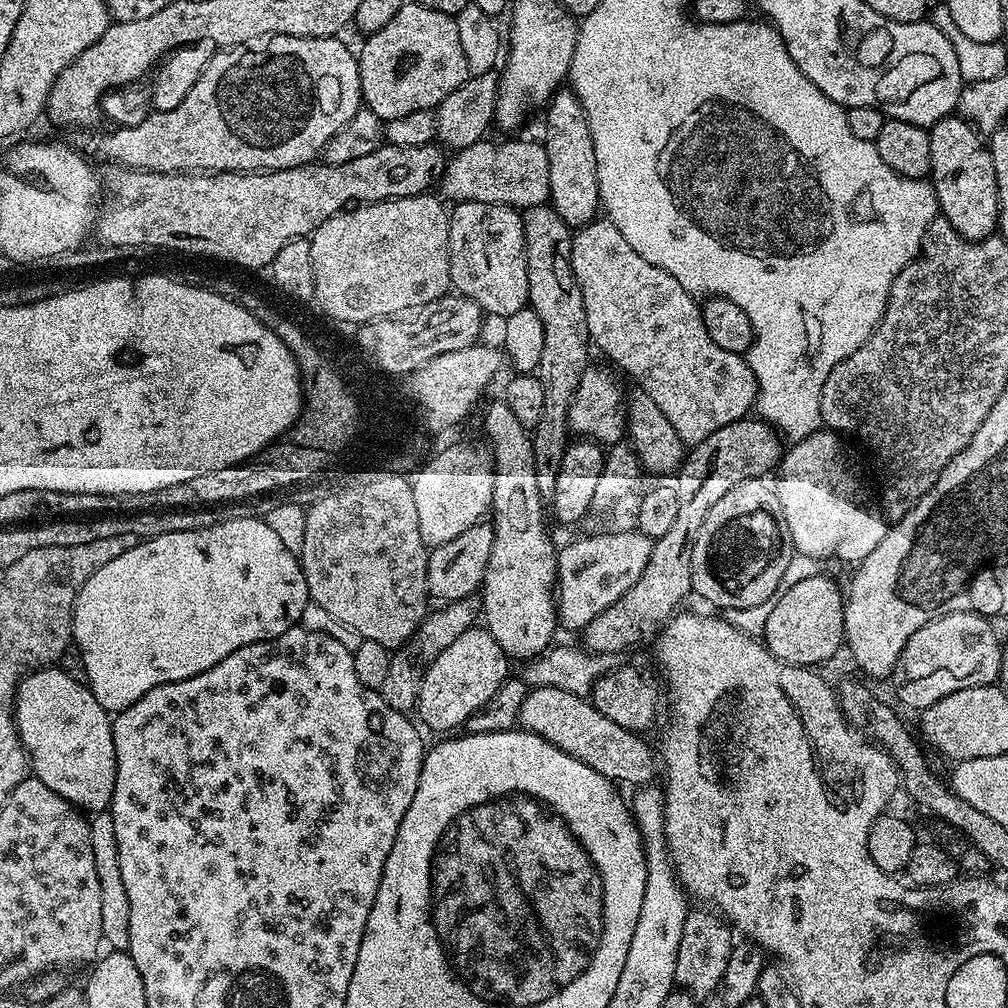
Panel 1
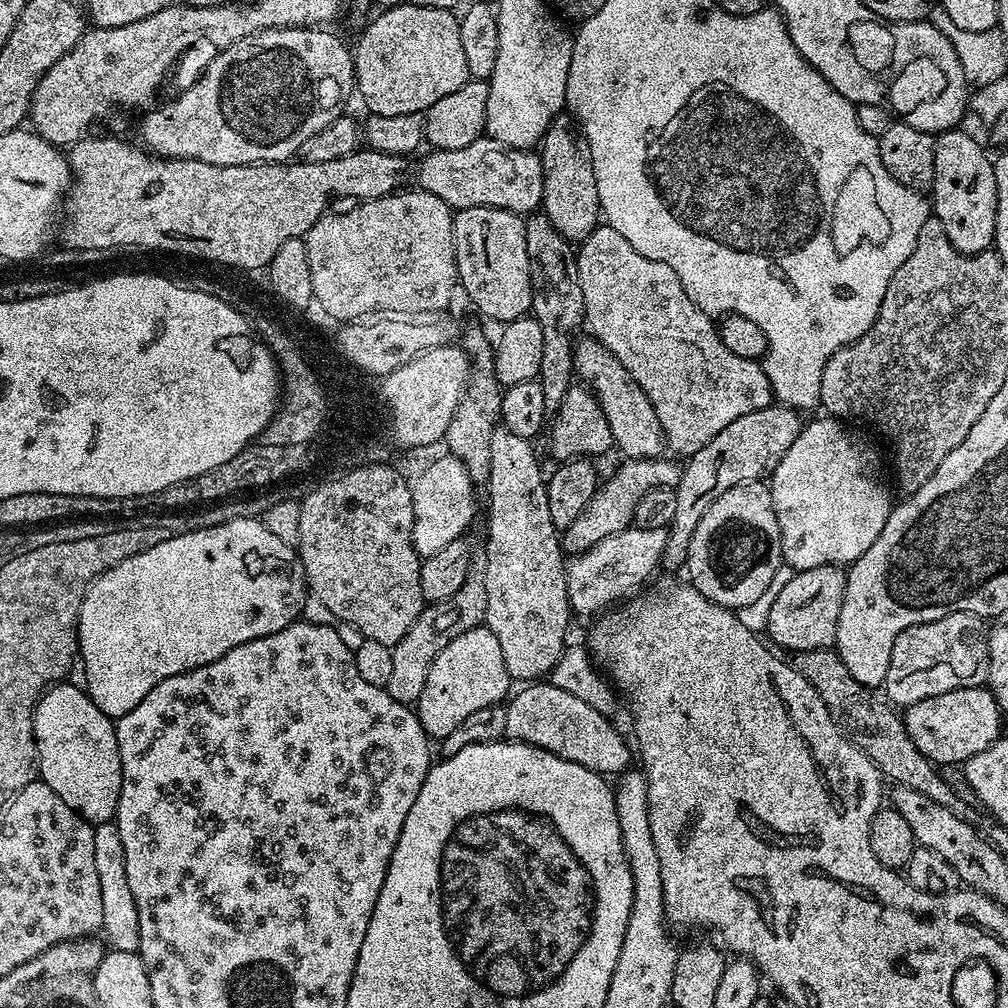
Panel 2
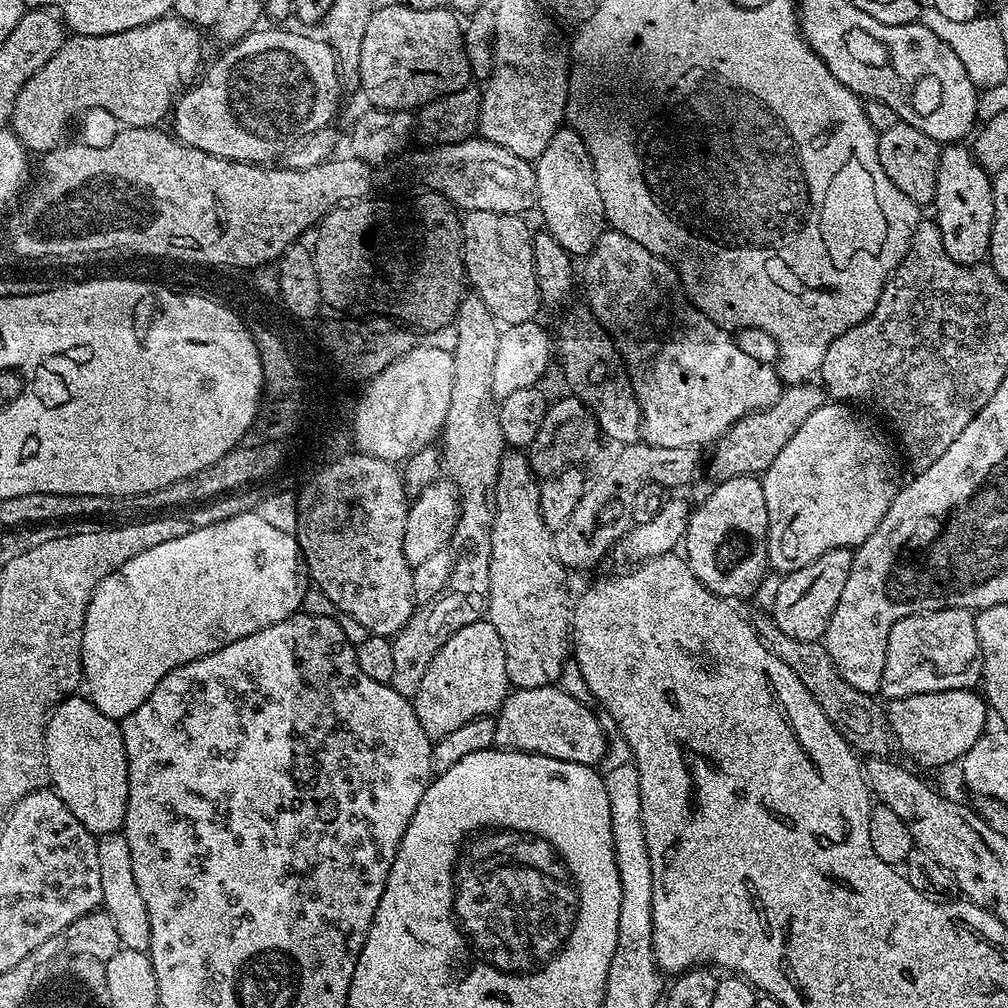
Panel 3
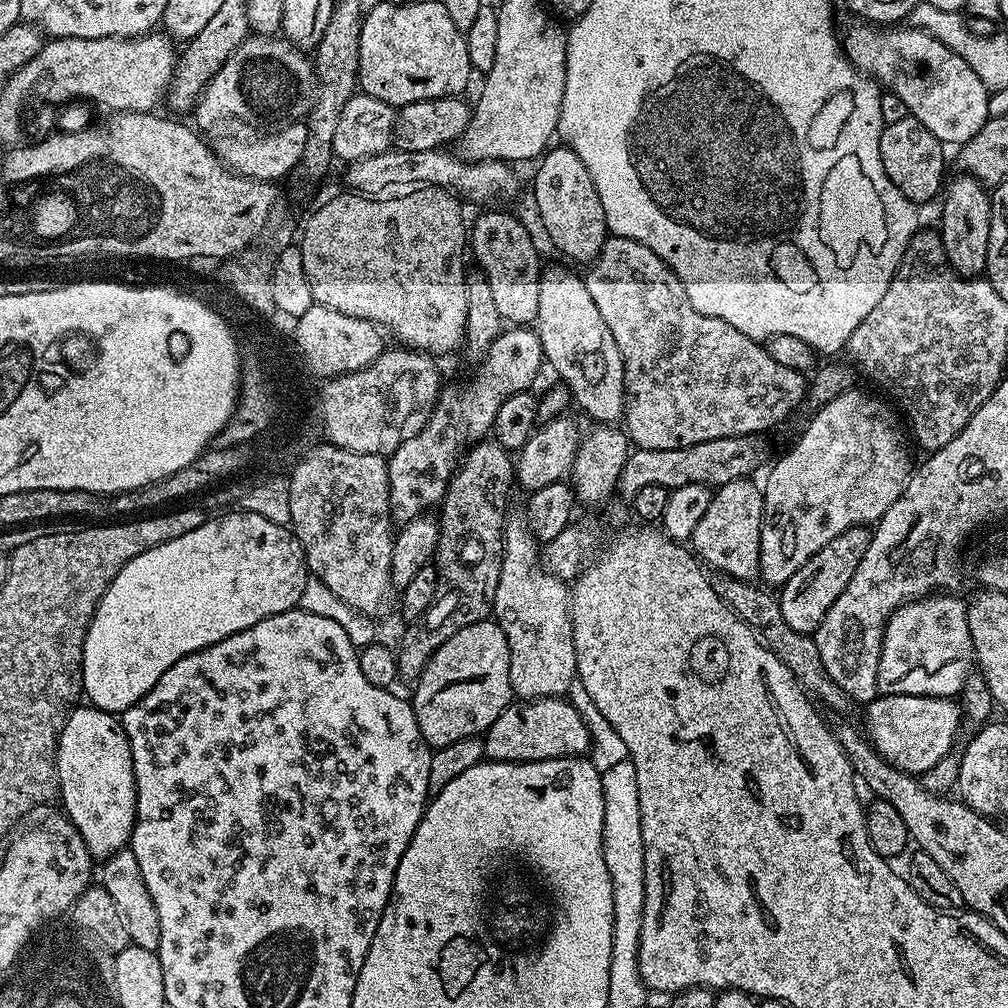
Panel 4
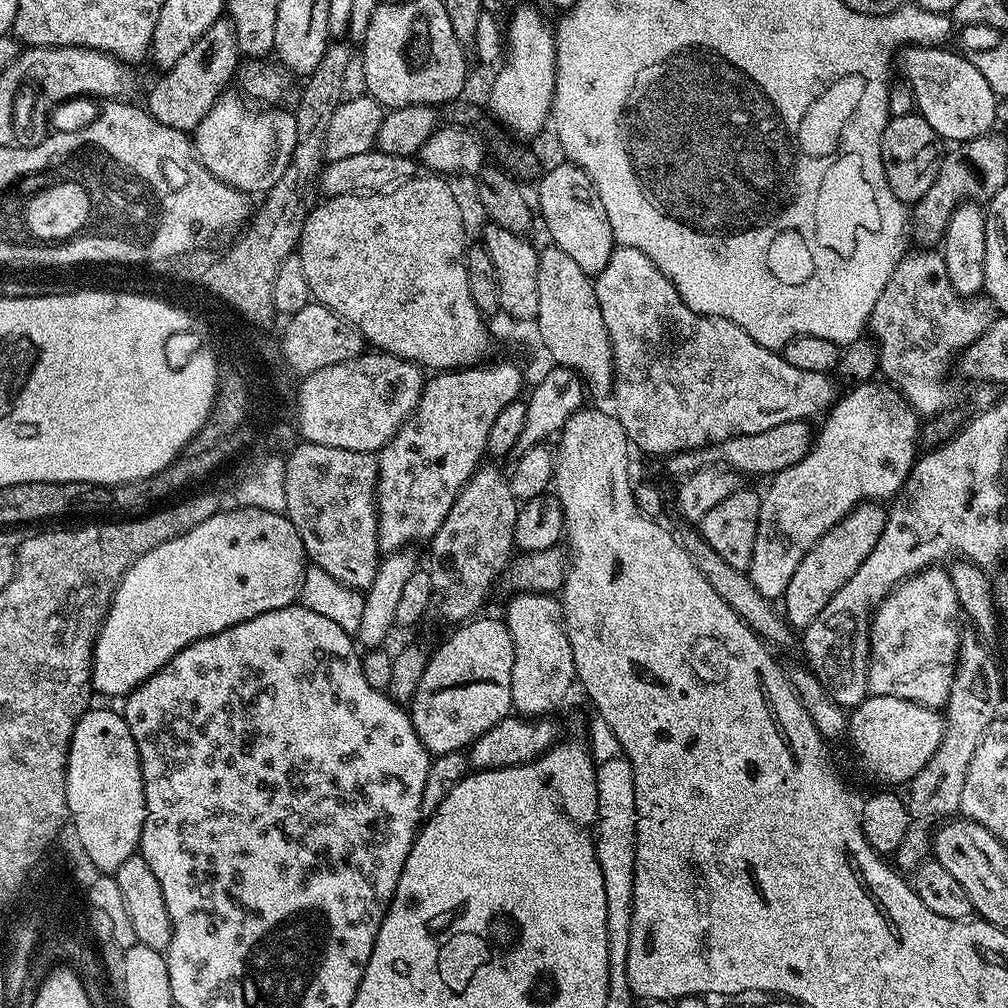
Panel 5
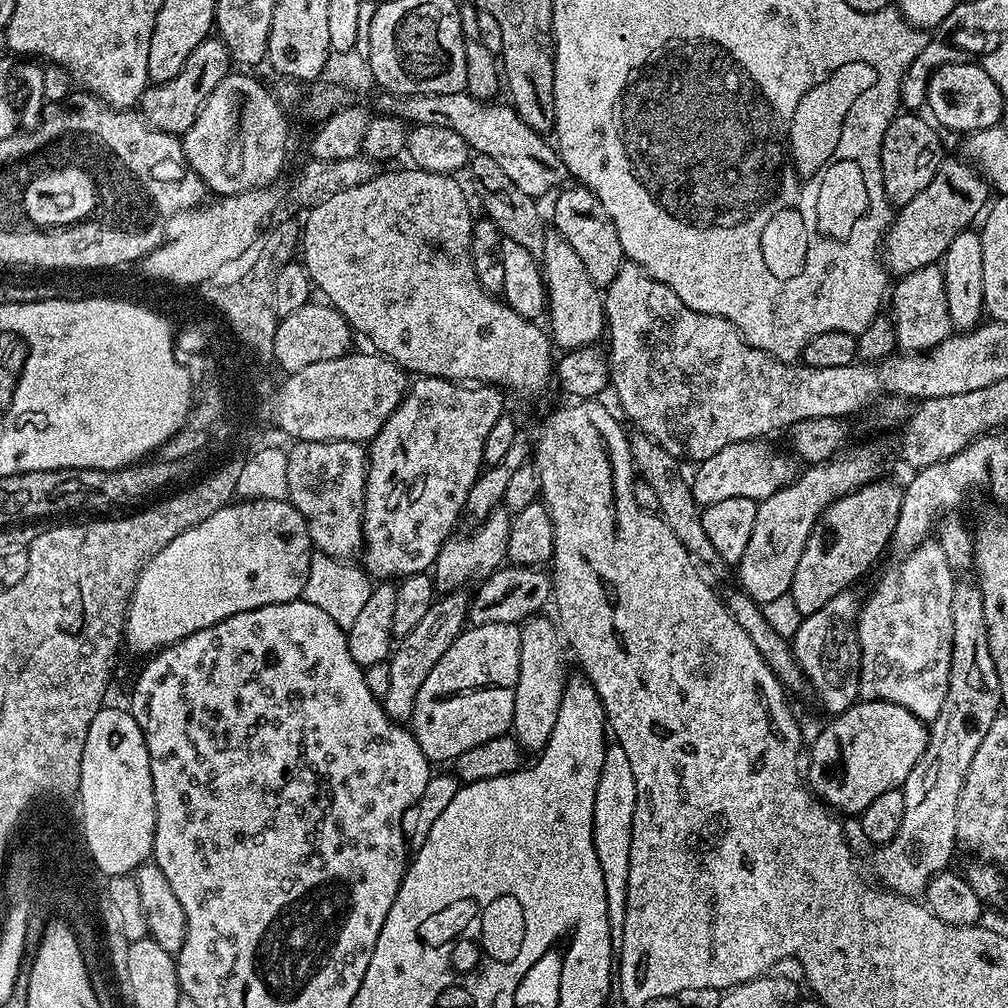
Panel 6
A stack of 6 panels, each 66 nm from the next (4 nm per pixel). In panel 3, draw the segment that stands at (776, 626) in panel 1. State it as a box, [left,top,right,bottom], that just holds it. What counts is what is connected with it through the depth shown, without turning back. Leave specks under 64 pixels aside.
[770,548,852,642]

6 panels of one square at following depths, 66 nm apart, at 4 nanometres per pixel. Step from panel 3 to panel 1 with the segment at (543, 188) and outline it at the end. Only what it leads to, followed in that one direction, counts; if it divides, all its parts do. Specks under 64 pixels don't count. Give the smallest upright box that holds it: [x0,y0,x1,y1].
[542,87,601,230]

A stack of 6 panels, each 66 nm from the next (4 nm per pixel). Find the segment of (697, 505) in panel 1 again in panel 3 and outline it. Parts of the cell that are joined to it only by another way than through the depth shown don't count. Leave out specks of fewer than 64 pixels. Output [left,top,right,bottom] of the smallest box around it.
[706,382,826,483]

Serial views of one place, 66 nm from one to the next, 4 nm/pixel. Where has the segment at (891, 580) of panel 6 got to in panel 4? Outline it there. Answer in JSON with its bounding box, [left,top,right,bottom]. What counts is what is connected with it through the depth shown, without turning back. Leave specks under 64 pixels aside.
[878,594,974,697]

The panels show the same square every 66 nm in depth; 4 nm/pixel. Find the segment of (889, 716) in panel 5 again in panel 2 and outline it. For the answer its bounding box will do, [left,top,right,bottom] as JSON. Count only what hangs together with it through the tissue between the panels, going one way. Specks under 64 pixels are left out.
[902,686,1002,766]

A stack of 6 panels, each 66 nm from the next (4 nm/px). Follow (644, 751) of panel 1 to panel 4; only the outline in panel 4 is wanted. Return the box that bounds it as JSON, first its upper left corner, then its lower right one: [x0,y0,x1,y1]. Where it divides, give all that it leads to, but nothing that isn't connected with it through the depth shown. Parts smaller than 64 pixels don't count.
[483,696,591,764]

